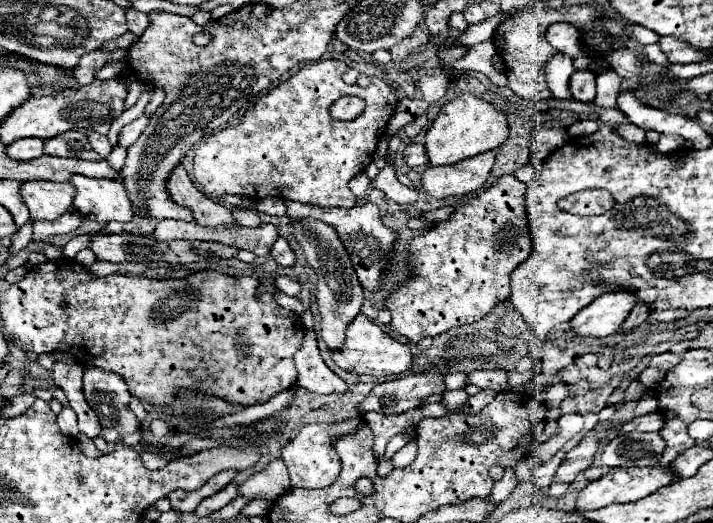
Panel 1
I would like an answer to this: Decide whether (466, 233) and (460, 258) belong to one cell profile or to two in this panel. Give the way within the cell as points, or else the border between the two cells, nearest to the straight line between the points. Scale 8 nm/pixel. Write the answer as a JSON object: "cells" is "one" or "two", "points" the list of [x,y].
{"cells":"one","points":[[457,253]]}

